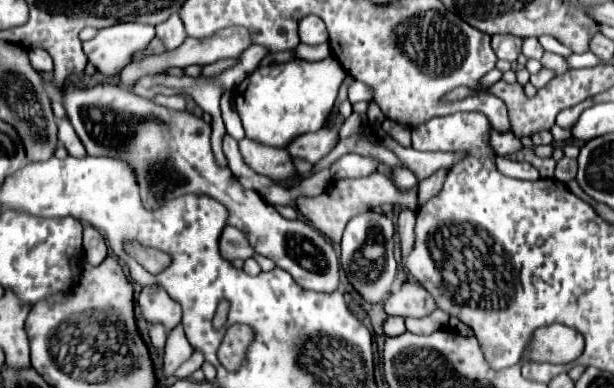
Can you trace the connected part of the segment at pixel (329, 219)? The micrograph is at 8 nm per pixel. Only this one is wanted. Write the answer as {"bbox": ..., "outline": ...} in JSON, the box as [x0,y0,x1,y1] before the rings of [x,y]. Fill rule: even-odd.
{"bbox":[295,174,417,244],"outline":[[[371,174],[367,178],[355,178],[355,180],[331,180],[327,190],[315,198],[297,198],[295,200],[295,208],[313,224],[315,230],[323,232],[323,236],[329,236],[329,240],[333,244],[339,244],[341,240],[341,234],[345,230],[345,224],[357,216],[359,212],[369,212],[369,210],[375,210],[383,204],[389,204],[393,200],[405,200],[405,206],[407,208],[415,208],[415,202],[417,202],[417,194],[415,192],[401,192],[397,190],[391,180],[383,174]]]}

